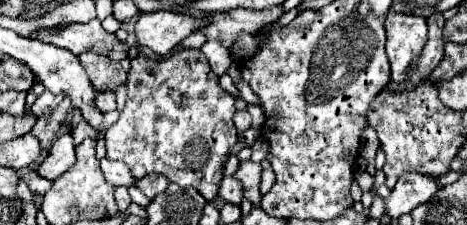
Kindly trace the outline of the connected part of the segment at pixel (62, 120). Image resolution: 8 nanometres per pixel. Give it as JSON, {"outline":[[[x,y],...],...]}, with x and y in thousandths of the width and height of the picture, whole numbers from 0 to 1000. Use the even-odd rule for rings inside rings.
{"outline":[[[139,427],[139,440],[120,480],[120,498],[103,507],[103,516],[86,516],[69,569],[69,596],[86,622],[86,649],[94,676],[107,667],[107,640],[124,613],[133,560],[146,542],[146,498],[152,471],[152,440]]]}

